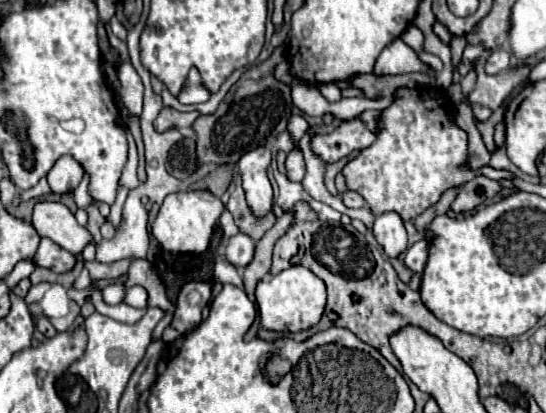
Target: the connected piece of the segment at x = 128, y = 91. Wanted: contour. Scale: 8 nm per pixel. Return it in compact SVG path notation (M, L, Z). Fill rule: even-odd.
M125 60L121 64L119 82L121 82L123 104L127 106L127 110L133 116L139 116L141 114L141 106L143 106L143 84L141 84L139 74L133 70L133 66L131 66L129 60Z

